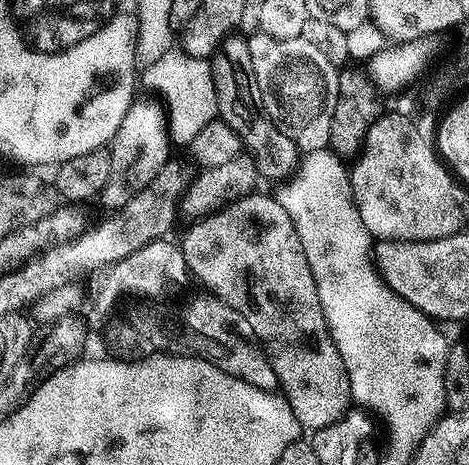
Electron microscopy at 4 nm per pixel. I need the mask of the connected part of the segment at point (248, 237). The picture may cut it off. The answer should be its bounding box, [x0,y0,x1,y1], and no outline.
[178,192,353,432]

